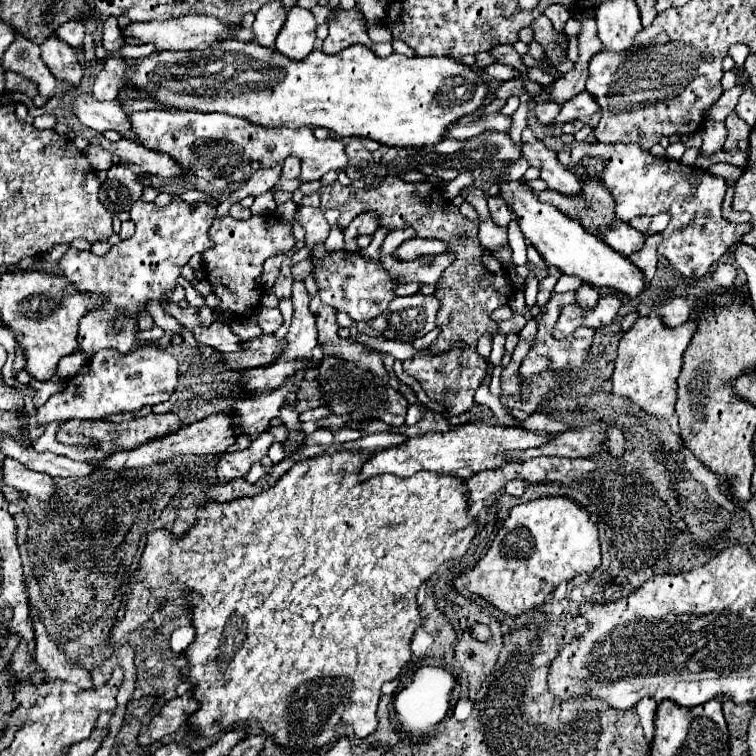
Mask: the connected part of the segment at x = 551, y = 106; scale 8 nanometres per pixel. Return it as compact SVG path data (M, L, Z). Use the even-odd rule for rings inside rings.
M544 101L544 103L536 105L536 117L538 117L538 121L544 123L544 125L552 123L552 121L558 117L558 113L560 113L560 105L556 105L556 103L552 103L552 101Z

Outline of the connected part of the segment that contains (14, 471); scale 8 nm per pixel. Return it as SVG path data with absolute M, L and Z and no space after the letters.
M6 457L2 463L2 481L18 491L26 491L28 495L34 495L42 501L56 497L56 487L52 483L52 477L46 473L36 473L26 469L16 459Z

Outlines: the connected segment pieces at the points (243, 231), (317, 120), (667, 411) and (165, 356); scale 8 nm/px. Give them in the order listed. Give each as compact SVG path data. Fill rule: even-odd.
M230 215L214 219L208 231L214 247L204 253L206 279L220 297L220 311L234 311L234 315L250 315L260 303L258 277L262 273L262 263L278 253L288 251L296 245L290 235L290 225L278 221L274 215L252 215L246 221L232 219Z
M236 39L216 41L206 51L154 51L148 57L132 59L126 67L126 85L146 93L166 109L222 111L262 127L326 127L338 133L338 137L368 137L388 147L422 147L438 143L438 139L444 139L446 127L456 123L462 115L476 111L488 93L482 77L452 57L404 57L394 53L382 59L364 45L352 45L336 55L314 49L302 61L294 61L280 55L276 49ZM224 77L228 77L228 83L242 83L242 95L228 91L220 95L218 85L210 87L210 83L224 83Z
M652 311L648 317L638 317L634 327L626 331L618 345L618 357L612 373L612 393L628 397L648 417L666 419L674 415L676 403L676 379L682 371L682 355L694 335L694 321L686 321L680 327L668 329L660 323L660 317Z
M154 345L136 347L136 351L128 355L120 355L116 349L103 349L66 381L62 391L54 393L42 407L36 409L36 419L40 427L46 427L52 421L104 419L114 413L136 413L144 405L168 401L176 389L176 379L176 357Z

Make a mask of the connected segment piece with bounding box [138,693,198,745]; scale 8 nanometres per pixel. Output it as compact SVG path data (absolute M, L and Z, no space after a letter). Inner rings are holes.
M190 693L182 695L182 697L174 697L170 699L162 711L150 721L148 729L142 731L138 735L140 745L150 745L158 739L162 739L168 733L174 733L178 727L188 723L188 717L198 709L198 703L192 699Z

